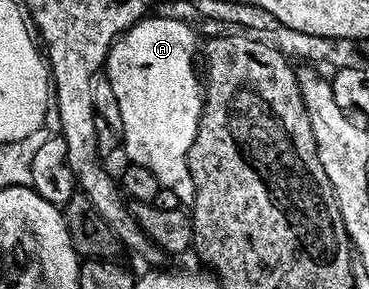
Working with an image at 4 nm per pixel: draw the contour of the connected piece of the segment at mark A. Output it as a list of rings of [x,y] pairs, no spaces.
[[[144,17],[115,40],[107,54],[105,76],[112,87],[133,87],[129,91],[113,91],[121,113],[121,151],[130,162],[141,165],[157,177],[160,187],[177,193],[180,204],[190,205],[195,201],[195,186],[189,173],[187,154],[197,137],[197,125],[203,112],[203,92],[197,74],[197,35],[190,27],[175,20]]]

